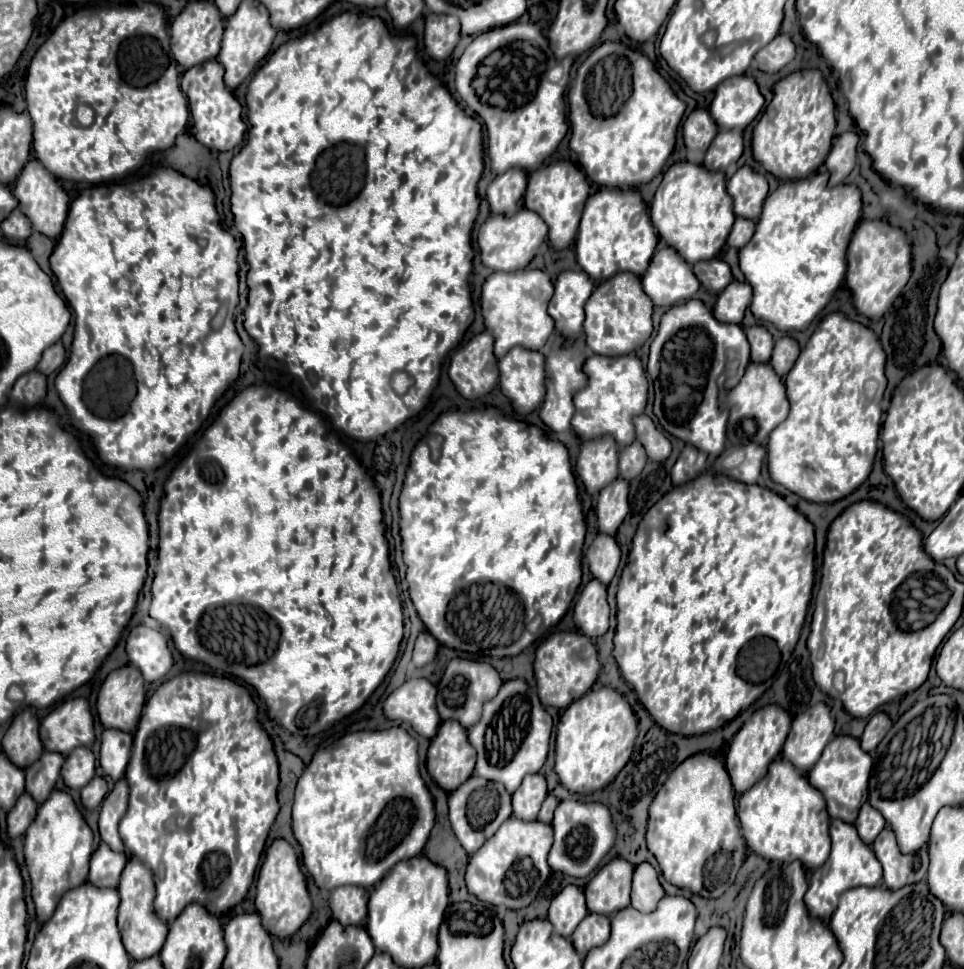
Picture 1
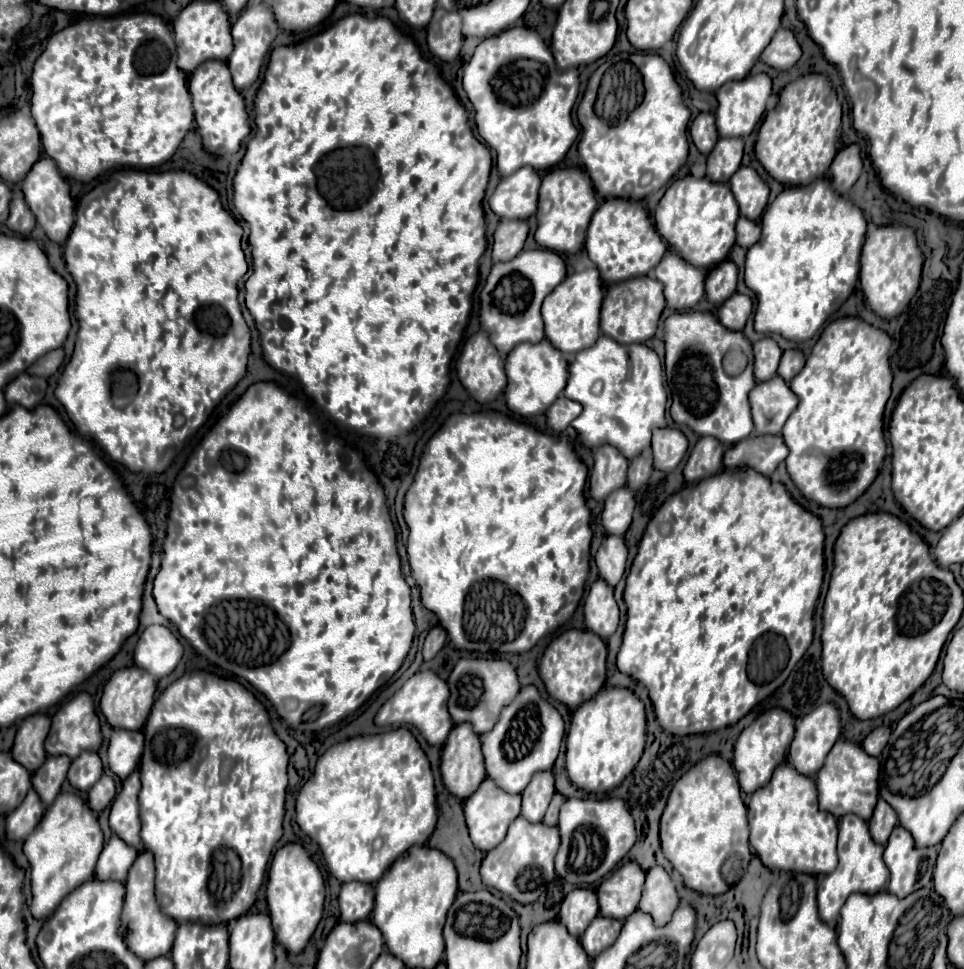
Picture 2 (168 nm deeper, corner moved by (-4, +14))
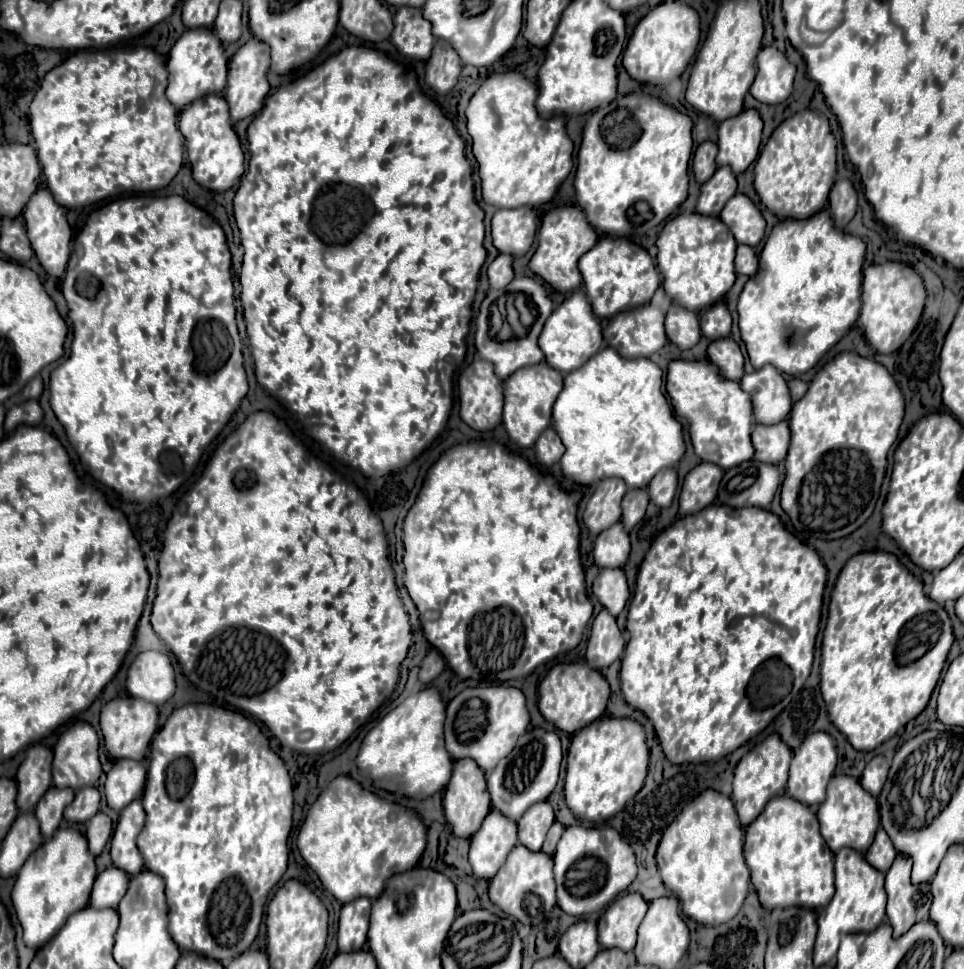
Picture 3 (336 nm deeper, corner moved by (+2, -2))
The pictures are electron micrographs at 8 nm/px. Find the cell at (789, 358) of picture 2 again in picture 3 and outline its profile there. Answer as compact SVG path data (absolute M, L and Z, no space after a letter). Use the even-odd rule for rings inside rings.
M794 378L794 380L788 380L788 388L790 388L790 398L792 398L792 402L798 402L798 400L806 394L808 384Z

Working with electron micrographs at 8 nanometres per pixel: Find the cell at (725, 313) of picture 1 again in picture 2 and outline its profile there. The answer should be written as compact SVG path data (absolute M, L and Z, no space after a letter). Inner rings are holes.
M734 294L720 306L716 318L728 330L744 330L750 312L752 312L752 300L744 294Z

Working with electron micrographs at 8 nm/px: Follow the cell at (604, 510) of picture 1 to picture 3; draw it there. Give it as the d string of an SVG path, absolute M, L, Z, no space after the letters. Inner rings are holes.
M616 522L598 534L594 542L594 560L600 568L624 566L628 554L630 554L630 538L622 522Z

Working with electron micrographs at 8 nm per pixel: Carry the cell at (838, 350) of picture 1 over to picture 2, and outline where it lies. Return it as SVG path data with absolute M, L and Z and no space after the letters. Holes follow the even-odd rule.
M840 318L840 320L836 320L836 322L832 322L832 324L826 326L826 330L822 332L820 340L812 348L812 354L806 360L806 366L790 382L792 392L798 396L798 408L790 414L790 418L788 418L788 422L784 424L784 430L782 430L784 442L790 448L790 454L786 458L786 470L788 470L790 478L792 478L792 482L796 484L796 488L802 492L802 496L806 500L814 500L818 506L824 506L824 508L846 508L848 504L852 504L854 500L858 500L870 488L870 484L874 482L874 478L878 476L878 470L880 470L882 460L886 456L884 410L886 410L886 402L888 402L888 398L892 394L892 370L890 370L890 360L888 360L890 344L892 344L892 338L886 332L882 332L882 330L866 324L864 320L860 320L860 318Z

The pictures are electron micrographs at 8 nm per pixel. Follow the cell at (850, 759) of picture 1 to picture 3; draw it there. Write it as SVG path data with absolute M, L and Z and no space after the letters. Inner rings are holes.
M844 774L832 776L832 780L826 788L826 798L818 806L816 814L820 820L820 834L832 852L838 852L844 846L854 848L858 852L866 852L870 848L876 828L880 824L876 798L862 788L860 780L856 780L852 776L844 776Z

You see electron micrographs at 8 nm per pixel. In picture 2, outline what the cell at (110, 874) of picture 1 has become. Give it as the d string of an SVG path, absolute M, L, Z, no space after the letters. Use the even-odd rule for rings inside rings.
M112 836L110 842L106 842L98 864L96 864L96 878L98 880L116 880L124 882L130 866L134 864L138 852L136 848L128 846L118 836Z

